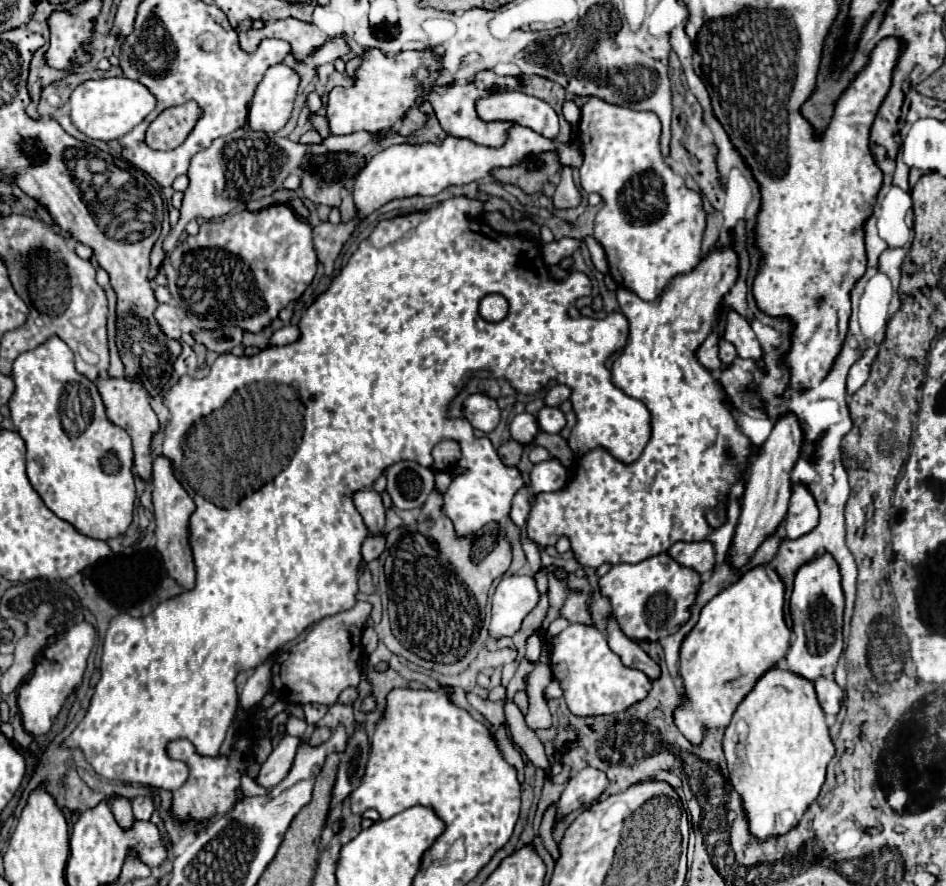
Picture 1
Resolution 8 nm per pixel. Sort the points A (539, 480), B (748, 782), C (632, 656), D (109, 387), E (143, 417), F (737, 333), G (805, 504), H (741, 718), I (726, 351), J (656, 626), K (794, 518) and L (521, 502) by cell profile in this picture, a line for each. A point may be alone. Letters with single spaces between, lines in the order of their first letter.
A
B H
C
D E
F
G K
I
J
L

